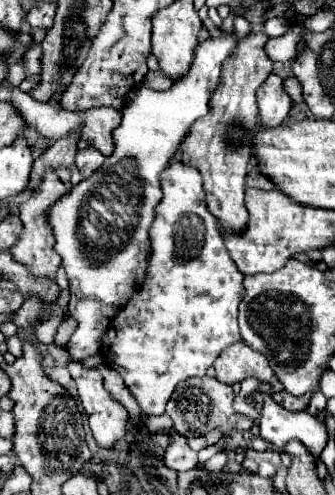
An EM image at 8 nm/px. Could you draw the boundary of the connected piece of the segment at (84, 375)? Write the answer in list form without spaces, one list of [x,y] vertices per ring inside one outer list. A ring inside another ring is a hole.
[[[73,360],[67,364],[67,368],[71,372],[71,378],[77,382],[79,398],[81,398],[81,404],[83,404],[87,416],[89,416],[89,426],[91,426],[93,438],[99,442],[99,446],[111,448],[119,438],[125,436],[125,426],[127,426],[127,420],[129,420],[125,406],[119,404],[117,400],[113,400],[111,394],[105,390],[103,376],[97,368],[91,368],[91,366],[85,366],[83,362],[73,362]]]

